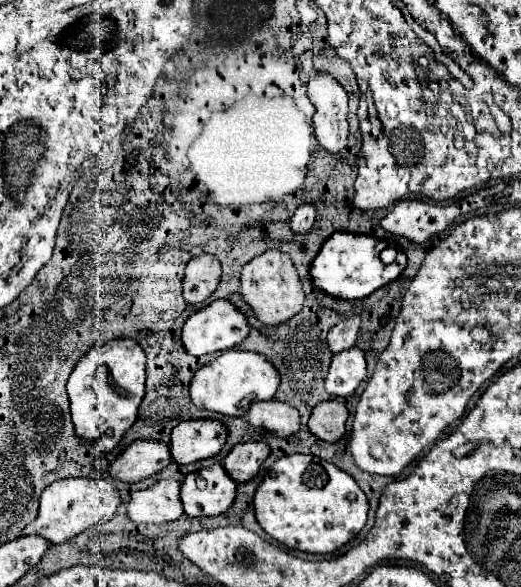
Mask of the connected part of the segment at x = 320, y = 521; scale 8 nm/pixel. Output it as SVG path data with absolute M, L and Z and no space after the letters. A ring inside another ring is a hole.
M286 455L274 461L258 485L254 511L260 527L278 543L304 553L332 553L366 525L368 499L358 483L336 465L314 455ZM346 493L356 493L356 501L348 501Z

